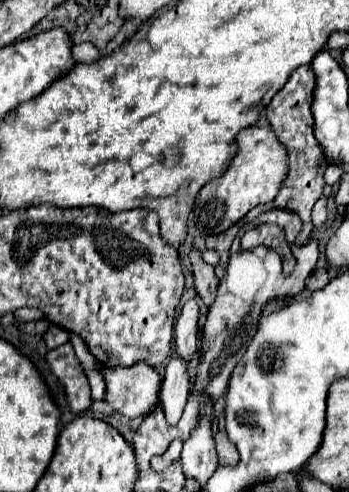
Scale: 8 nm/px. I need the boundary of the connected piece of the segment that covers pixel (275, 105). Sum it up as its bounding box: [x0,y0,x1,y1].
[245,65,327,245]

